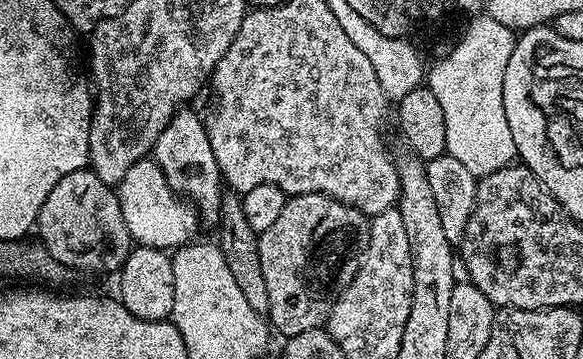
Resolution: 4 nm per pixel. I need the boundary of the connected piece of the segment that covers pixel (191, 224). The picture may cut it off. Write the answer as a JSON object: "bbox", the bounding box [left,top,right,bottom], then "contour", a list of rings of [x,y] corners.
{"bbox":[119,158,199,249],"contour":[[[152,158],[140,159],[129,170],[127,177],[119,185],[119,198],[123,217],[127,221],[127,229],[134,244],[143,247],[176,249],[185,246],[196,236],[193,234],[196,233],[197,227],[199,228],[199,216],[193,210],[192,203],[179,198]]]}

